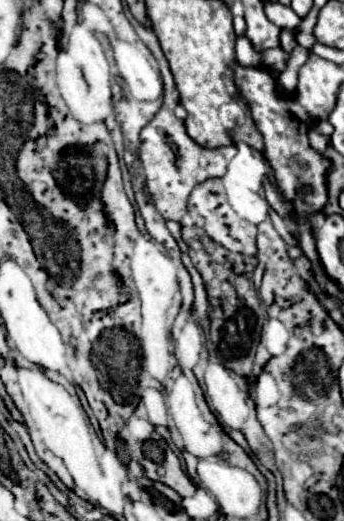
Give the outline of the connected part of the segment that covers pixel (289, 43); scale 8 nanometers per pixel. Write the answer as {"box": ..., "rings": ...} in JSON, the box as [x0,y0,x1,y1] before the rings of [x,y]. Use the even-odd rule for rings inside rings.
{"box":[280,29,296,53],"rings":[[[280,29],[280,31],[282,31],[282,35],[280,35],[280,47],[286,53],[290,53],[296,47],[296,37],[294,37],[294,33],[290,29]]]}

